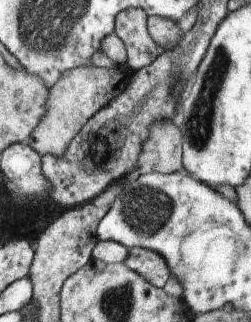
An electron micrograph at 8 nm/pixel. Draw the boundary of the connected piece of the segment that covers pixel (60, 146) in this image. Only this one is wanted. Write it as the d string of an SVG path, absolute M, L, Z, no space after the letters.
M122 63L117 68L83 66L67 70L49 89L47 112L39 120L37 128L33 130L33 134L27 138L24 145L28 145L40 157L51 154L59 158L61 154L65 154L67 146L89 122L89 118L93 118L103 106L109 106L109 102L113 102L125 90L125 86L129 86L129 82L133 80L135 70L123 68L123 65Z

